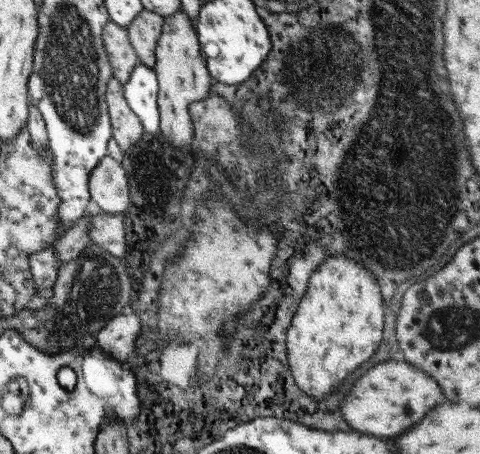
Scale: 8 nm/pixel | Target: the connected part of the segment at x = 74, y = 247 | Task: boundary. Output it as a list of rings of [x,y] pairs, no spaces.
[[[82,216],[62,235],[57,247],[54,247],[60,265],[77,258],[80,253],[89,247],[90,234],[88,234],[88,227],[90,227],[88,218]]]

